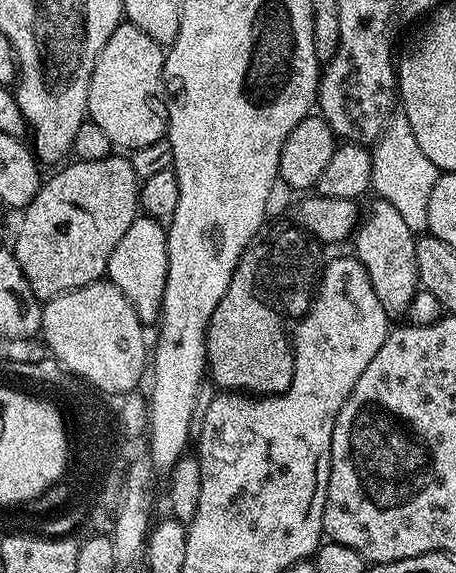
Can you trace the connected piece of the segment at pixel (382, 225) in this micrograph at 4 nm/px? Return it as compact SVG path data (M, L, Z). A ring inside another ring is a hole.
M378 198L372 201L353 233L353 255L365 266L369 282L373 282L373 294L377 294L377 302L381 302L388 318L403 318L421 288L417 274L417 233L409 230L409 225L401 219L401 214L397 214L394 206L389 206L389 202Z

